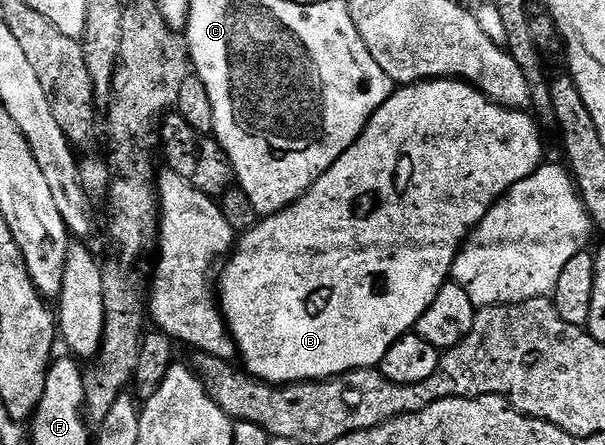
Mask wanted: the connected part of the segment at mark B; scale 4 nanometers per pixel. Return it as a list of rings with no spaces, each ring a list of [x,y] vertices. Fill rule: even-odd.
[[[461,79],[426,80],[397,88],[392,96],[386,99],[386,103],[382,103],[382,107],[378,107],[376,114],[368,120],[368,126],[364,128],[360,138],[304,192],[304,196],[296,200],[293,205],[286,206],[280,213],[260,219],[251,230],[245,232],[237,240],[230,256],[223,262],[218,273],[218,304],[223,320],[228,322],[228,332],[232,334],[232,339],[236,343],[239,360],[244,360],[242,362],[243,368],[260,381],[265,381],[267,385],[299,385],[301,381],[322,381],[338,377],[341,373],[350,373],[353,369],[371,369],[379,366],[386,351],[390,351],[390,347],[398,338],[409,336],[415,330],[416,324],[420,322],[420,316],[426,311],[426,307],[430,307],[430,303],[434,303],[434,299],[443,285],[449,284],[452,265],[460,253],[460,246],[468,240],[468,236],[472,234],[472,230],[476,228],[479,221],[487,218],[490,207],[495,205],[505,193],[508,193],[510,187],[522,183],[522,179],[526,179],[535,169],[540,168],[545,160],[544,145],[540,142],[540,133],[542,134],[541,126],[527,112],[500,106],[499,103],[492,101],[491,98],[476,89],[473,84]]]

